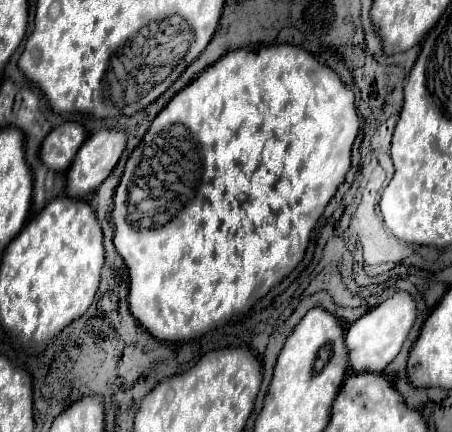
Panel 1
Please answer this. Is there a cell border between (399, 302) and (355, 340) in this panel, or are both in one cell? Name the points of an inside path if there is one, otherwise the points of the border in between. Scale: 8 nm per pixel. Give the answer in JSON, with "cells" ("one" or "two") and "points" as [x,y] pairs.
{"cells":"one","points":[[374,331]]}

